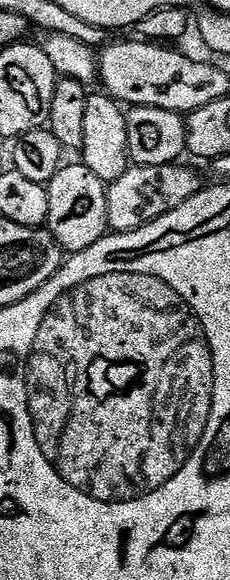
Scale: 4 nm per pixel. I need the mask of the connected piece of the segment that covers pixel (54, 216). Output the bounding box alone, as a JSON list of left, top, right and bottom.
[46,162,109,254]

